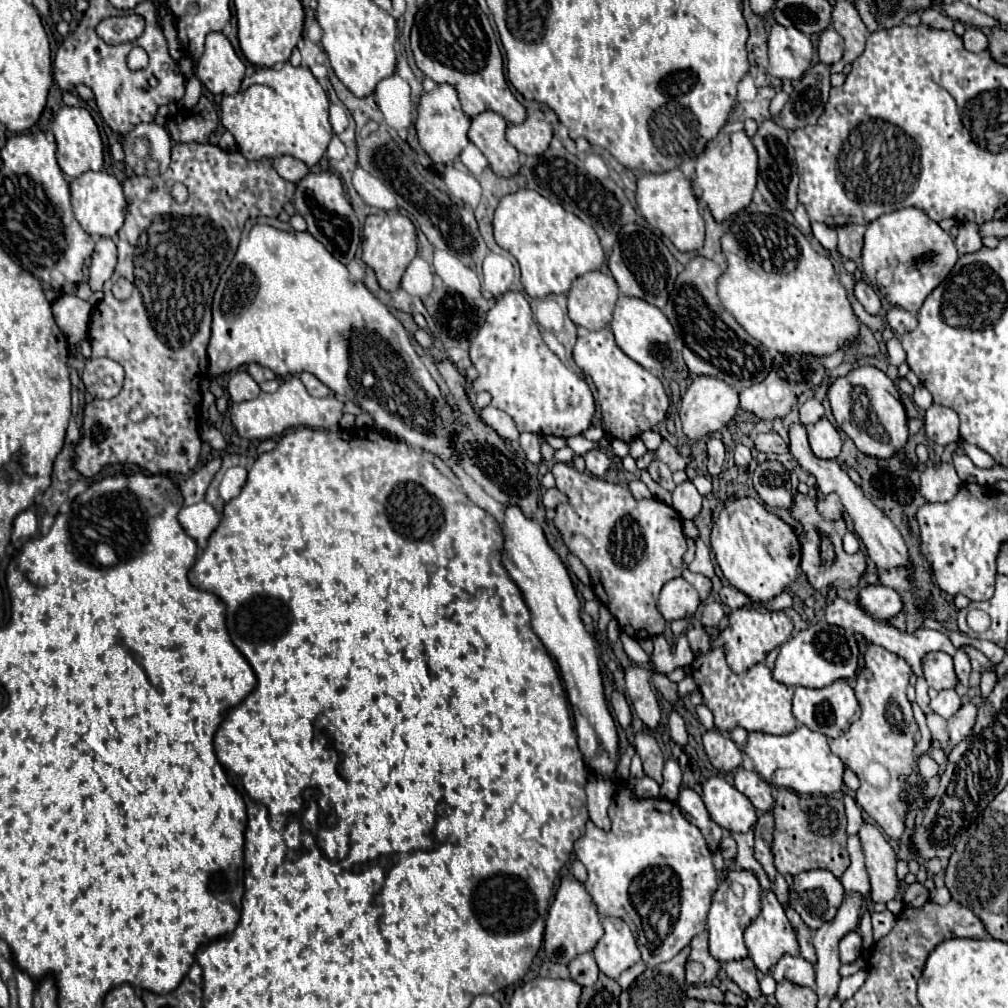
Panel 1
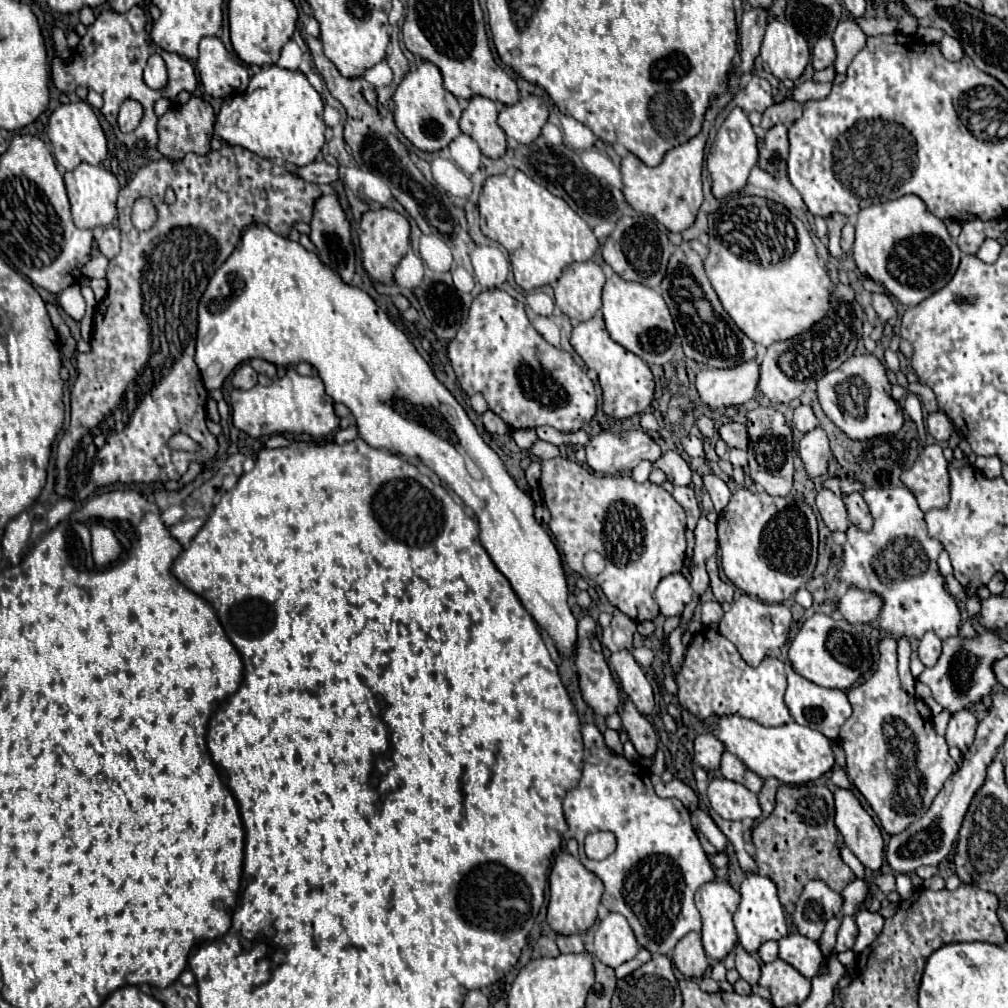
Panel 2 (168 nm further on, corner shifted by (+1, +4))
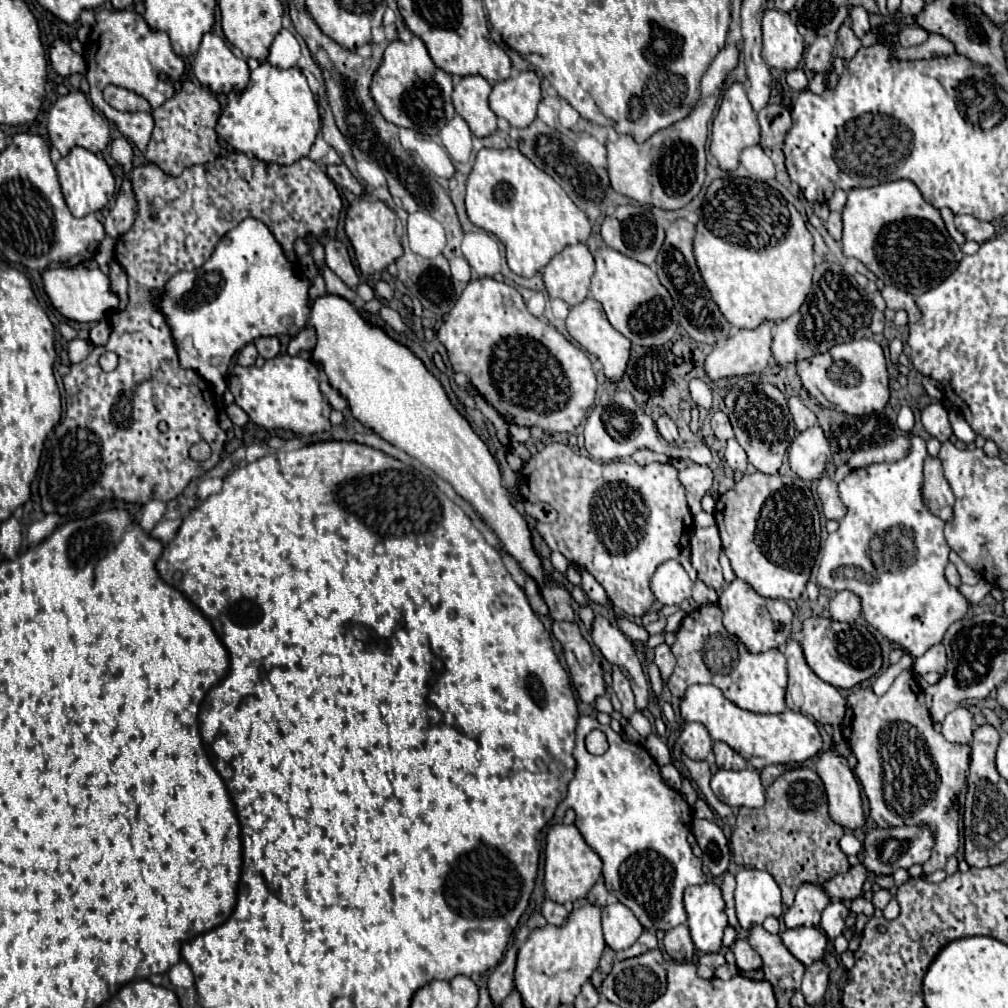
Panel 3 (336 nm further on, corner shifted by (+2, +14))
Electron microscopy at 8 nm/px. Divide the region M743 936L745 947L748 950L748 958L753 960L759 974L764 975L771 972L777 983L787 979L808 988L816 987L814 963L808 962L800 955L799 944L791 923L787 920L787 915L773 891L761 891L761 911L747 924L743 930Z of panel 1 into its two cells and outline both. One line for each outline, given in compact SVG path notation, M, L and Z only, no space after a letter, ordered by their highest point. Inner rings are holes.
M771 890L761 891L761 911L758 916L747 924L747 927L743 930L743 936L745 947L748 950L748 958L753 960L757 971L761 975L772 972L772 968L774 968L775 964L779 962L783 955L800 955L799 944L791 923L787 920L787 915L785 915L779 899L777 899L777 896Z
M783 955L774 968L772 968L771 975L777 983L787 979L808 988L816 987L816 969L814 968L814 963L808 962L801 955Z

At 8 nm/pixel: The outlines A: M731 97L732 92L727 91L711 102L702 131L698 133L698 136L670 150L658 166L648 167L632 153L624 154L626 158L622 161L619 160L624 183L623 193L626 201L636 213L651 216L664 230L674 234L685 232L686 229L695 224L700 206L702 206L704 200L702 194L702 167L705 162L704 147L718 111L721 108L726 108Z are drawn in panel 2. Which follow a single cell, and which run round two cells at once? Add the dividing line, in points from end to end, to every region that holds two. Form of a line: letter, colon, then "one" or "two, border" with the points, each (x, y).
A: one

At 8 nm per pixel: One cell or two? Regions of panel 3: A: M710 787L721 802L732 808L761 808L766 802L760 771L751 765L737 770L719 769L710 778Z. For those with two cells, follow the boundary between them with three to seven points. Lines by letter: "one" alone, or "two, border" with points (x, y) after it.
A: one

